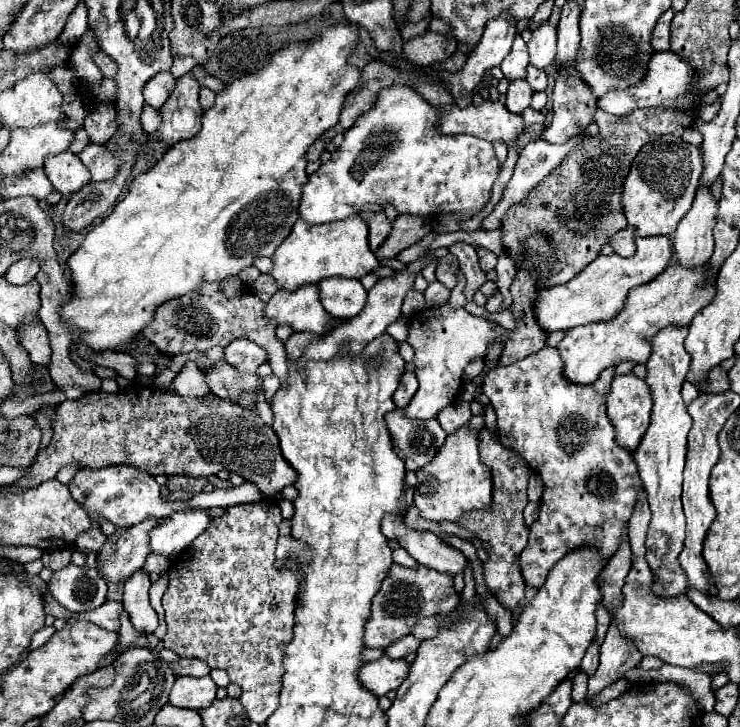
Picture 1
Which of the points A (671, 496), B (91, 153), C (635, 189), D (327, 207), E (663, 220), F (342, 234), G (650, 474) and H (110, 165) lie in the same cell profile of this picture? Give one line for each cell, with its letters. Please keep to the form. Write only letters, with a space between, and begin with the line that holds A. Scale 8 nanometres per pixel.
A G
B H
C E
D
F

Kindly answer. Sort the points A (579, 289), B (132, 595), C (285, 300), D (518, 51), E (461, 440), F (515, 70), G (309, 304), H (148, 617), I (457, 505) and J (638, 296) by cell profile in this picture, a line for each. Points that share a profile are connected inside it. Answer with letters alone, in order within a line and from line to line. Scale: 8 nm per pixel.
A
B H
C G
D F
E I
J

